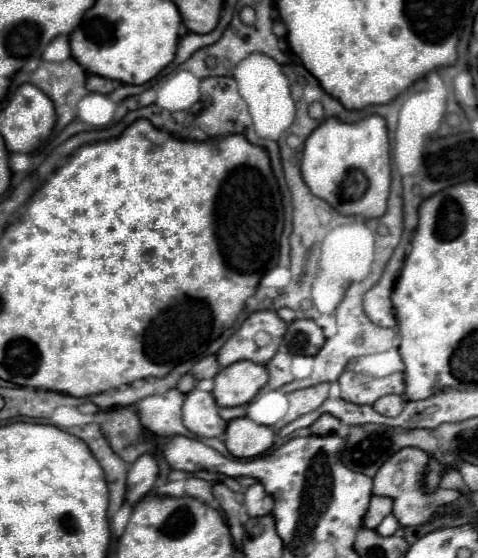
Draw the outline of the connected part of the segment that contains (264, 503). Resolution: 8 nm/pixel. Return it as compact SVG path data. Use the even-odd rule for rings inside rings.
M253 484L247 488L245 496L243 496L243 506L247 510L249 516L265 516L273 510L273 496L265 492L263 484Z

